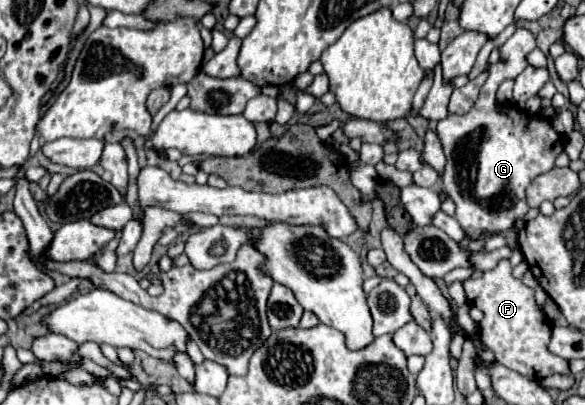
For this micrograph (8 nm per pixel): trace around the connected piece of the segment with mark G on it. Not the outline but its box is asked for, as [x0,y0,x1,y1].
[438,28,564,236]

